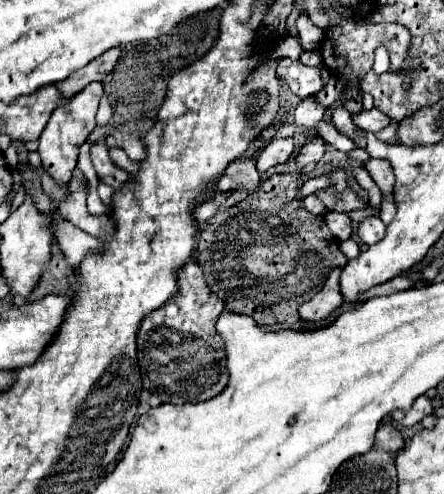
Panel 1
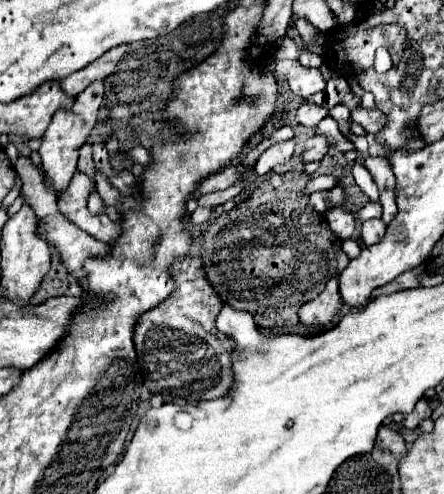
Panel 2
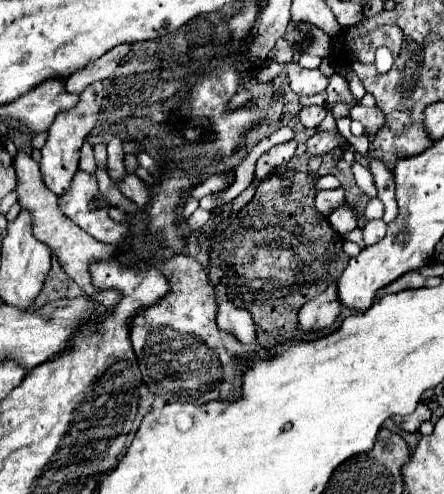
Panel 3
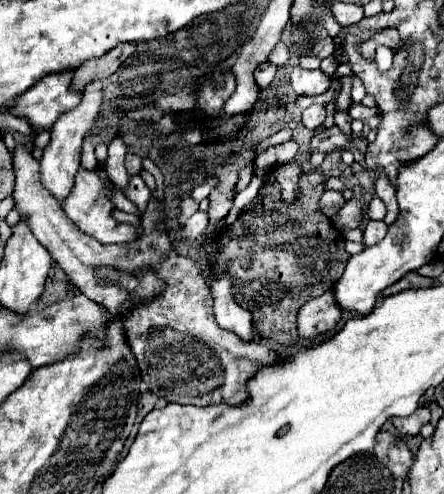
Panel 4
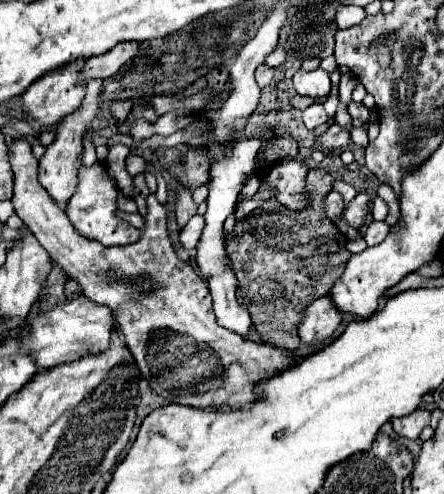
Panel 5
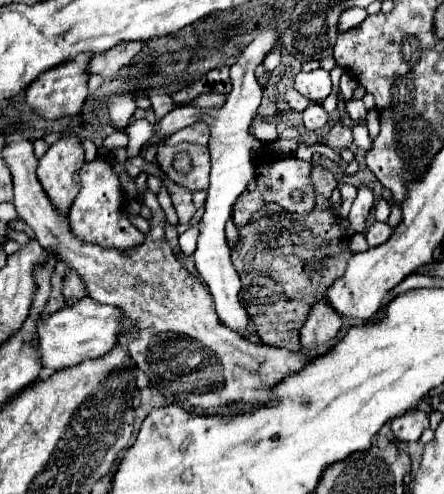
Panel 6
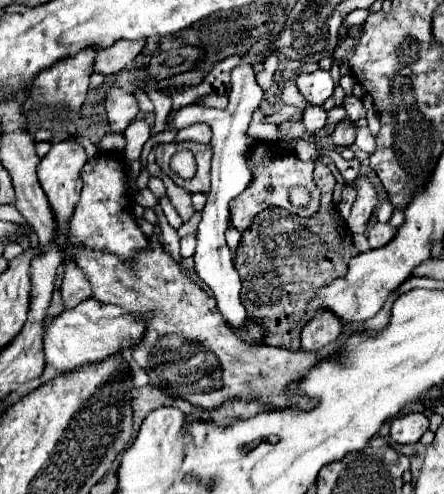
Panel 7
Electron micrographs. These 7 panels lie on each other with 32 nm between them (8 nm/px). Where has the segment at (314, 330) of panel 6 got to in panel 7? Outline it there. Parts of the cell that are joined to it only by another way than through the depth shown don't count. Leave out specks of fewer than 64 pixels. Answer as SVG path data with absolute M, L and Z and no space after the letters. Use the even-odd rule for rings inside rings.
M318 312L302 330L302 350L320 350L334 342L342 332L340 320L332 312Z

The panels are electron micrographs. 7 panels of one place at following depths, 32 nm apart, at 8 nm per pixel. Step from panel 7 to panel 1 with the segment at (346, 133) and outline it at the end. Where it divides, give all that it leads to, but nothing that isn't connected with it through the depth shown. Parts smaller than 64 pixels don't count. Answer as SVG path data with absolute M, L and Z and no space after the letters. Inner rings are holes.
M314 136L314 138L310 138L310 140L306 142L306 146L300 150L300 156L296 158L296 166L302 168L302 166L306 166L306 164L310 164L310 162L318 162L318 160L324 156L324 152L326 152L326 142L324 142L324 138Z

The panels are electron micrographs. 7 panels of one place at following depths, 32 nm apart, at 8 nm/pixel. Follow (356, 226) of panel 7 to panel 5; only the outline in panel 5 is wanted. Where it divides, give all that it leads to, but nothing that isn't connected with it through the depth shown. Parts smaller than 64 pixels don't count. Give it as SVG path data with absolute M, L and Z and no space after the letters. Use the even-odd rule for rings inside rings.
M366 190L358 192L358 196L350 202L348 210L344 212L344 220L346 220L350 226L354 226L356 230L360 230L360 228L364 226L364 220L366 220L370 202L372 202L372 198L370 198L370 194L368 194Z

